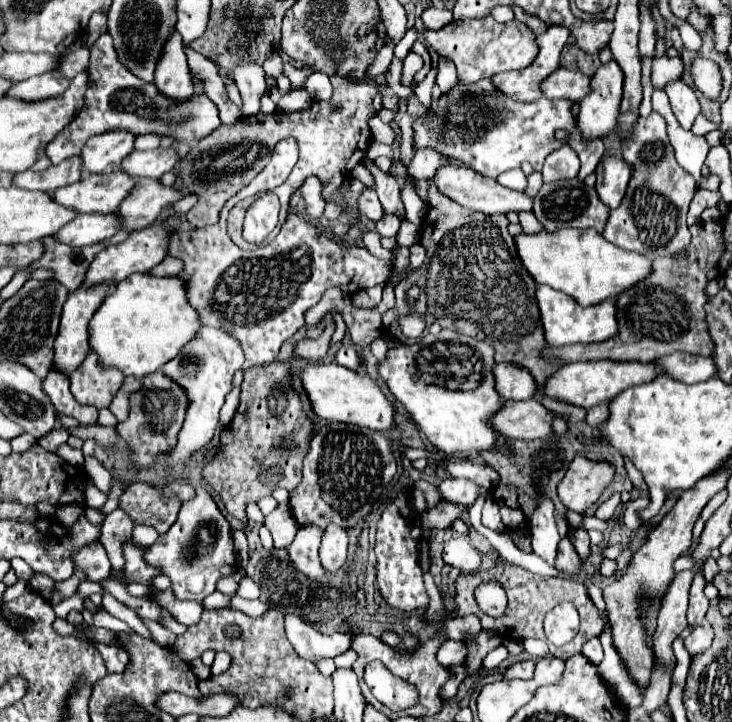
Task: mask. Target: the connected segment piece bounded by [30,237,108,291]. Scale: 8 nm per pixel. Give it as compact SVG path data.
M54 237L42 239L44 253L42 259L36 259L30 267L34 269L52 269L54 279L60 281L68 291L76 291L86 277L86 267L90 267L92 259L100 249L108 243L98 243L90 247L66 247L66 243L58 243Z

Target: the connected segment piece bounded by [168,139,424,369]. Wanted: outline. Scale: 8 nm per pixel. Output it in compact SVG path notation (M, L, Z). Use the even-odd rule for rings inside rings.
M296 139L278 141L272 151L270 163L248 187L244 187L224 205L220 221L216 225L178 231L170 237L168 255L180 257L184 261L180 277L190 285L190 303L198 311L202 325L220 327L240 339L246 355L242 369L272 363L278 355L280 345L290 339L300 327L304 327L306 309L316 305L326 289L342 287L344 293L354 295L374 285L397 285L424 261L424 247L416 243L410 247L407 269L397 273L392 263L376 259L368 249L340 247L334 239L322 237L320 231L312 223L308 223L302 213L296 211L288 211L286 223L270 245L252 251L244 251L234 245L226 233L228 211L246 197L254 197L264 189L274 189L282 185L286 173L292 171L296 161ZM300 273L308 273L308 279L304 283L300 283Z

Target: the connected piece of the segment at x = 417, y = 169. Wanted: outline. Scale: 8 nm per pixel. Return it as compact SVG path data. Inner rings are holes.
M422 147L416 151L410 167L408 167L408 175L418 179L418 181L428 181L434 177L434 171L438 171L438 167L468 167L468 163L460 161L460 159L454 159L454 157L446 157L442 153L438 153L436 149L430 149L430 147Z

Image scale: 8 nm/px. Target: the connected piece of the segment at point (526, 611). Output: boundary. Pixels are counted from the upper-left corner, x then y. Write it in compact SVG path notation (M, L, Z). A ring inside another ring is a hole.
M498 557L496 565L488 571L476 571L472 575L460 575L456 579L456 597L454 597L454 609L450 613L450 617L464 617L464 615L478 615L480 621L482 621L482 627L486 631L494 631L496 635L500 635L502 639L514 639L514 641L524 641L528 637L532 639L546 639L544 633L542 633L542 623L544 623L544 617L548 611L552 611L552 607L556 607L558 603L562 601L572 601L580 613L580 631L578 635L564 647L554 647L550 645L550 653L554 657L560 657L560 659L568 659L570 655L576 655L580 653L582 645L586 643L586 639L592 639L592 637L600 637L604 627L610 625L610 619L608 619L608 611L600 613L596 609L596 605L592 603L586 587L582 583L576 583L574 577L558 577L558 579L546 579L546 577L540 577L540 575L534 575L532 571L528 569L522 569L502 557ZM490 581L496 581L504 587L506 595L508 595L508 607L504 611L504 615L500 617L490 617L486 615L478 603L476 603L476 587L482 585L482 583L490 583Z

